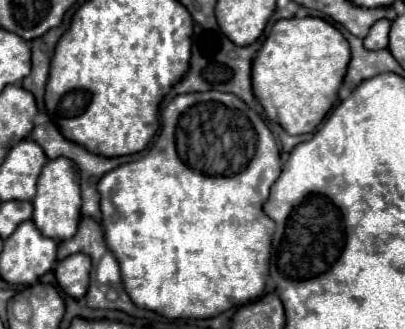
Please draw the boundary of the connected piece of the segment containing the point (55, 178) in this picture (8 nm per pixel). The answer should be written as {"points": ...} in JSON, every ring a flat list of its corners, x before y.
{"points":[[55,158,43,166,37,180,37,194,33,200,33,222,49,238,61,242,69,240,77,232,77,222,81,218,81,188,77,168,69,158]]}

